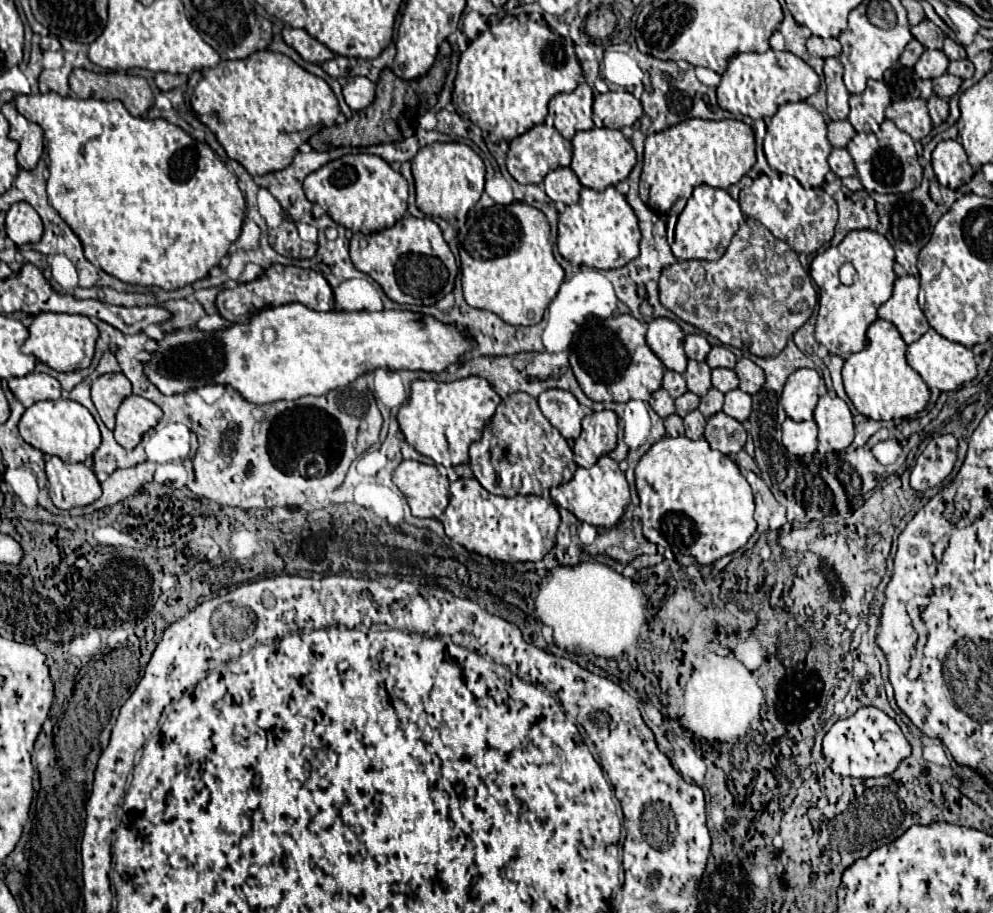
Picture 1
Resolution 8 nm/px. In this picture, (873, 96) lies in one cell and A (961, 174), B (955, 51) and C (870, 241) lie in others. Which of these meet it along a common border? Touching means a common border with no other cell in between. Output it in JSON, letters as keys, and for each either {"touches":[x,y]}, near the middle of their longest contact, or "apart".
{"A":"apart","B":"apart","C":"apart"}

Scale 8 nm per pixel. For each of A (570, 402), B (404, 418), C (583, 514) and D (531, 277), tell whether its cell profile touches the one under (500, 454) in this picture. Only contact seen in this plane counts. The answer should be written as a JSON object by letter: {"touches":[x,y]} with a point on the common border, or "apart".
{"A":{"touches":[550,422]},"B":{"touches":[482,431]},"C":{"touches":[565,483]},"D":"apart"}

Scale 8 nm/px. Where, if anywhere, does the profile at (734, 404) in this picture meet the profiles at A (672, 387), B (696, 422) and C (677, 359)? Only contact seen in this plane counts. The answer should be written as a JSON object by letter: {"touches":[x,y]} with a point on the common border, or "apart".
{"A":"apart","B":"apart","C":"apart"}

